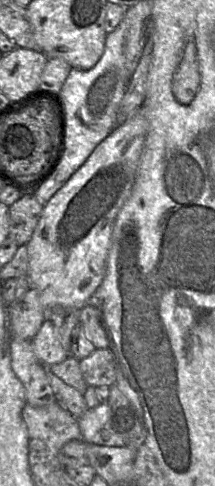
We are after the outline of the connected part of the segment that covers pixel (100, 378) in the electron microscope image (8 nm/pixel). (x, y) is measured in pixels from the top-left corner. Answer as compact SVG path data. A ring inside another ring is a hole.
M109 348L95 349L79 362L82 375L89 386L111 387L115 384L115 360Z

